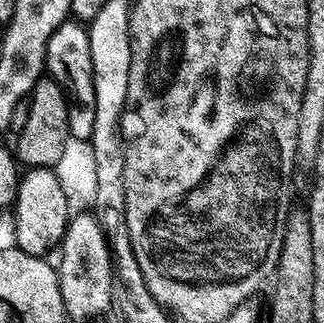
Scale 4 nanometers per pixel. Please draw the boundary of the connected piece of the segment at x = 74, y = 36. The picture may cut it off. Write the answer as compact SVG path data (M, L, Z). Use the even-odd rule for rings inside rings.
M68 18L48 38L46 51L46 72L49 79L62 87L68 106L68 130L75 141L89 141L92 122L96 122L96 86L92 78L92 50L90 33L85 23Z

